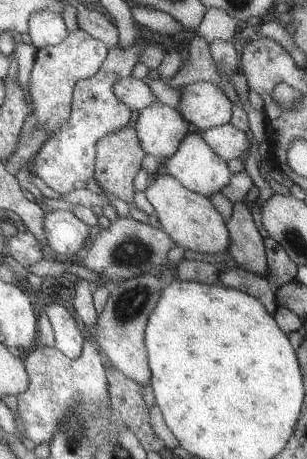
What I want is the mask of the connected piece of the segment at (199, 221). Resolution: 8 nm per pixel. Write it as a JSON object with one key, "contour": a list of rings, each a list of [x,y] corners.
{"contour":[[[165,171],[157,175],[157,178],[152,177],[145,196],[157,213],[162,231],[183,250],[191,249],[200,254],[207,254],[211,259],[216,253],[222,254],[231,247],[232,236],[228,225],[225,225],[223,215],[213,207],[207,197],[186,189],[177,178]]]}

